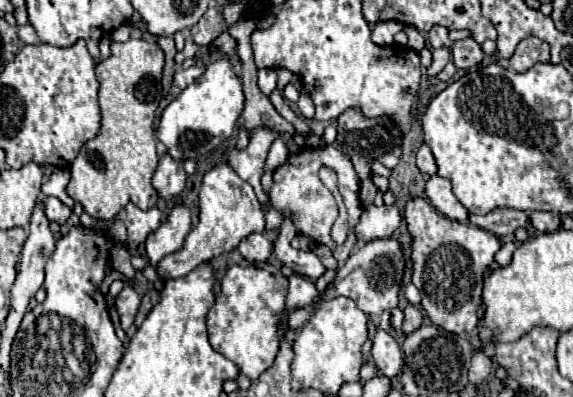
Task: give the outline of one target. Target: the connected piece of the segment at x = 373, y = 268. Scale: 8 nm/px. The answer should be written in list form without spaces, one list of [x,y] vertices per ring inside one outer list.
[[[375,238],[351,252],[347,262],[337,270],[333,282],[319,292],[319,300],[331,300],[337,296],[347,296],[371,316],[379,316],[389,308],[397,306],[397,294],[401,290],[401,280],[405,272],[405,258],[401,242],[397,238]]]

